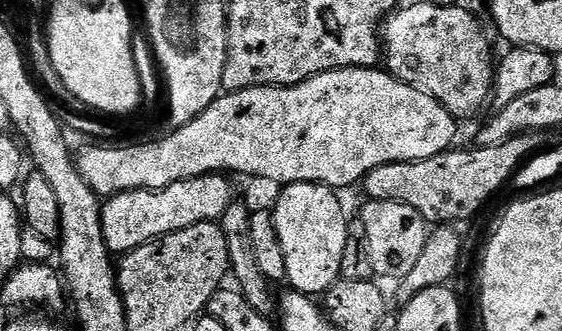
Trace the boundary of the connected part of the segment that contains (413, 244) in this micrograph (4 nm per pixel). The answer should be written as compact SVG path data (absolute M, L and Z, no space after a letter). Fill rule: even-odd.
M366 200L359 213L363 228L369 240L371 267L378 278L394 277L400 279L411 275L415 263L423 253L431 232L429 222L415 211L415 207L407 207L402 201L371 201Z

